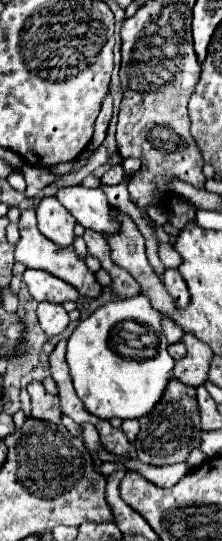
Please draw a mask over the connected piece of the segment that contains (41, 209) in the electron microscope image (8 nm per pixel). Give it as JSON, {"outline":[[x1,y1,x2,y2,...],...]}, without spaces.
{"outline":[[43,198,37,206,37,228,55,244,67,248,75,240,75,220,57,198]]}

